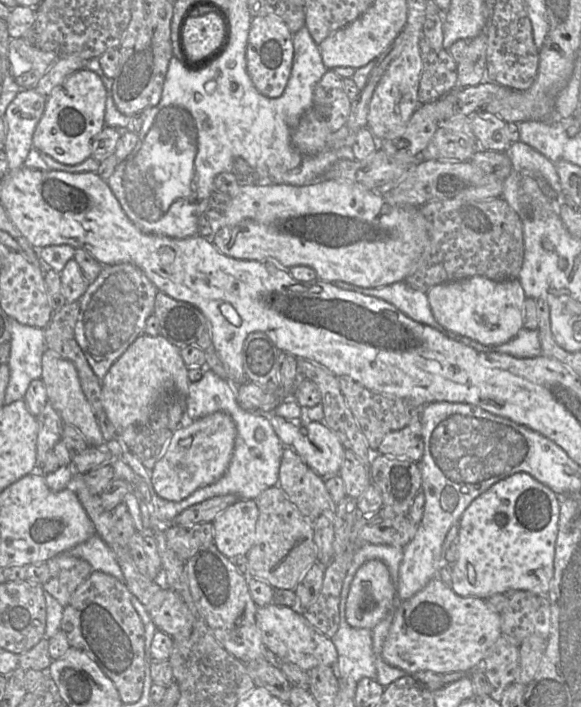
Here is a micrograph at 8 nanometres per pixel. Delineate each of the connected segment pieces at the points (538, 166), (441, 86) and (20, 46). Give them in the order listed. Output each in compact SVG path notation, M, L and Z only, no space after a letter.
M513 142L506 150L511 159L512 168L525 172L533 178L543 178L557 193L556 200L559 205L565 203L564 194L554 163L538 151L523 142Z
M441 49L422 57L418 87L420 105L437 101L457 86L457 62Z
M23 38L10 40L11 72L21 89L35 87L58 58L53 52L43 51L35 45L29 45Z

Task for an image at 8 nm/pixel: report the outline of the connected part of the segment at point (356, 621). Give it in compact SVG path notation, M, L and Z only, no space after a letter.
M372 559L356 571L346 600L347 623L354 628L374 628L393 605L394 586L387 566Z

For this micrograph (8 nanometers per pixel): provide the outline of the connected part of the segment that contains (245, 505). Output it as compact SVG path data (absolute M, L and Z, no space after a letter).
M239 499L212 522L214 543L227 558L246 556L257 538L258 508L253 499Z

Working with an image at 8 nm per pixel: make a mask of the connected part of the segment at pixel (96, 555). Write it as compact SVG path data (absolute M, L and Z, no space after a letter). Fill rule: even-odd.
M94 534L87 541L62 553L87 561L93 571L110 574L125 583L124 575L115 558L114 552L98 535Z

